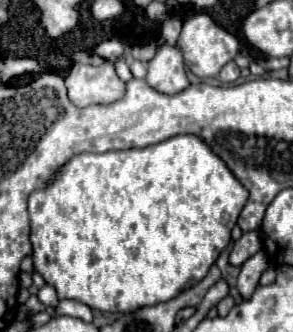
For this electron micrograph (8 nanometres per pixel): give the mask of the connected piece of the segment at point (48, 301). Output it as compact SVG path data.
M50 286L40 288L40 292L38 292L38 300L40 300L44 306L52 306L52 308L58 304L56 292L54 292L54 288L50 288Z

